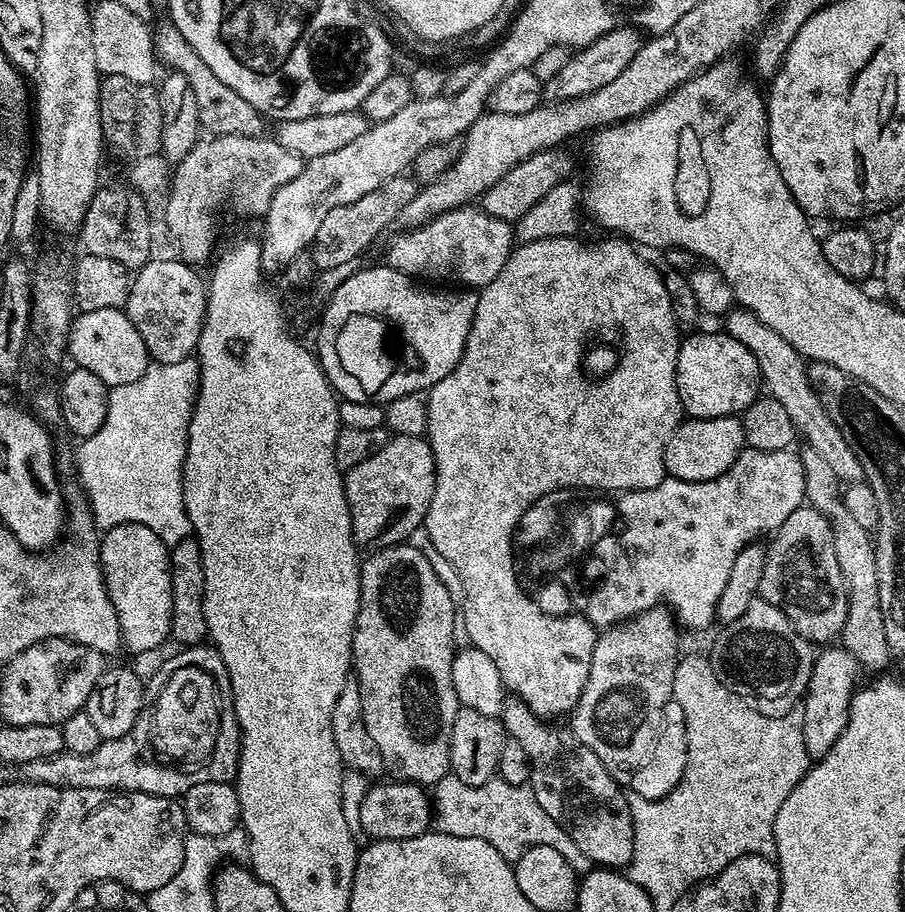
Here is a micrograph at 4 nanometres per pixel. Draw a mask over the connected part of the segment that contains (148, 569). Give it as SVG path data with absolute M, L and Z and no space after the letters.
M114 524L103 533L100 542L100 569L104 572L104 585L114 602L118 626L122 630L122 644L132 652L152 652L172 634L172 573L169 545L141 524Z

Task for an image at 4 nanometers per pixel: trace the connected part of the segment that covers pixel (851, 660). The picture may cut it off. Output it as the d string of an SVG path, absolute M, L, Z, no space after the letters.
M828 646L815 653L808 691L802 701L802 738L806 742L809 757L825 756L834 742L838 742L842 730L848 724L852 693L858 687L856 672L858 673L858 665L854 654L850 654L842 646Z

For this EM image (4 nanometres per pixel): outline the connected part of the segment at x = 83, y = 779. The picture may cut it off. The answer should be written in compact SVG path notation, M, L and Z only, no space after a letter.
M223 709L220 715L220 728L215 748L203 762L179 762L177 758L146 756L148 744L144 740L132 740L124 734L120 739L103 740L98 749L90 754L74 755L59 752L50 758L38 758L38 762L19 765L23 779L30 784L45 784L55 788L98 788L112 791L148 793L156 797L179 799L196 784L202 782L233 783L240 761L240 723L234 718L231 709Z

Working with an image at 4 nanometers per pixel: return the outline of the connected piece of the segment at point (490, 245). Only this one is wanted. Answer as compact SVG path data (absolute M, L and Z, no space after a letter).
M479 206L443 212L425 224L396 236L388 248L387 267L420 282L445 280L468 290L485 288L506 266L514 247L514 228L509 221L486 214Z

